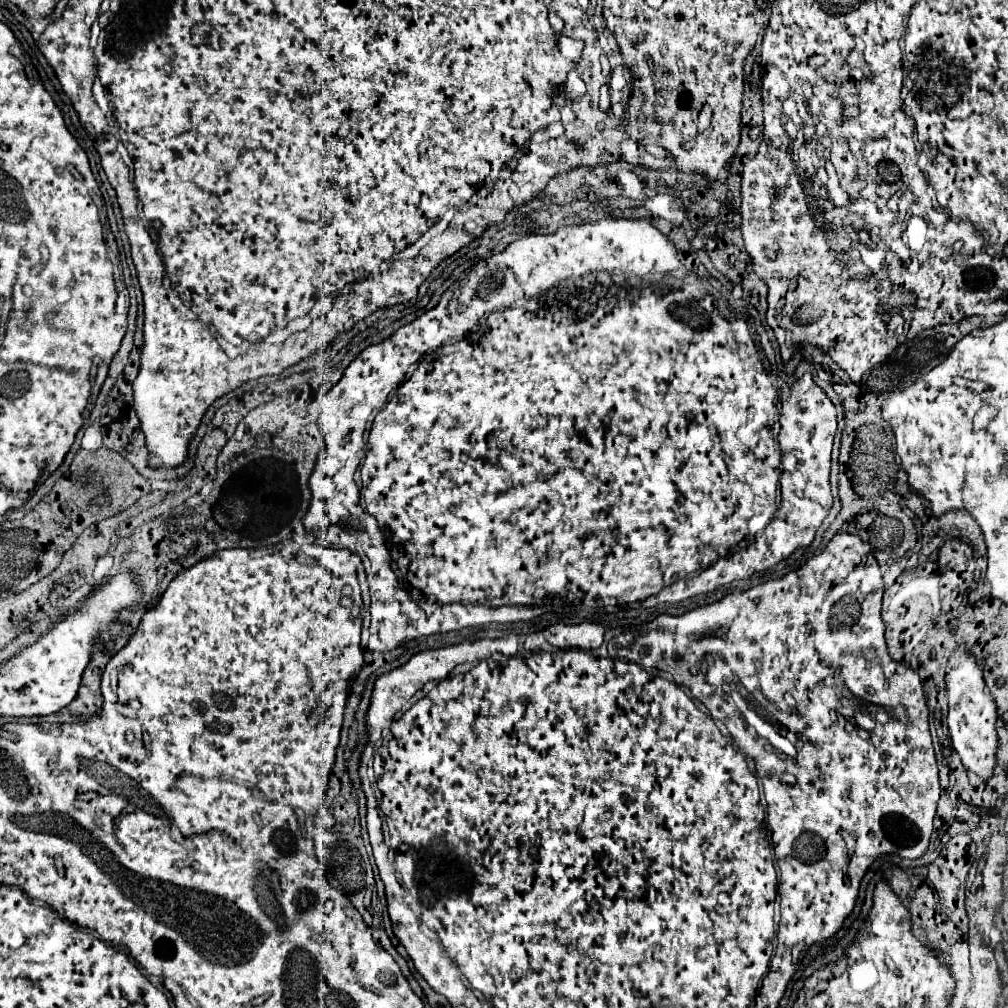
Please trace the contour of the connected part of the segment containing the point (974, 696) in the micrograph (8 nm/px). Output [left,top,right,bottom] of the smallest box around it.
[947,648,997,780]

